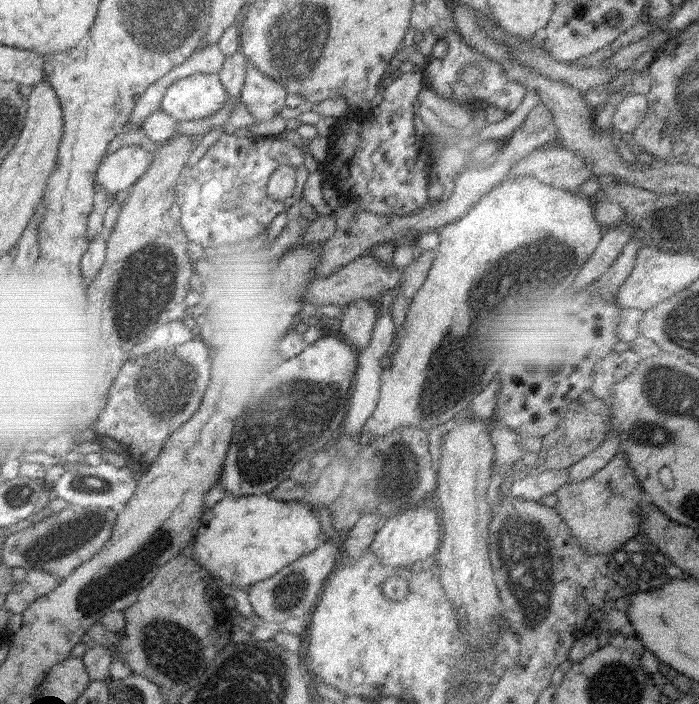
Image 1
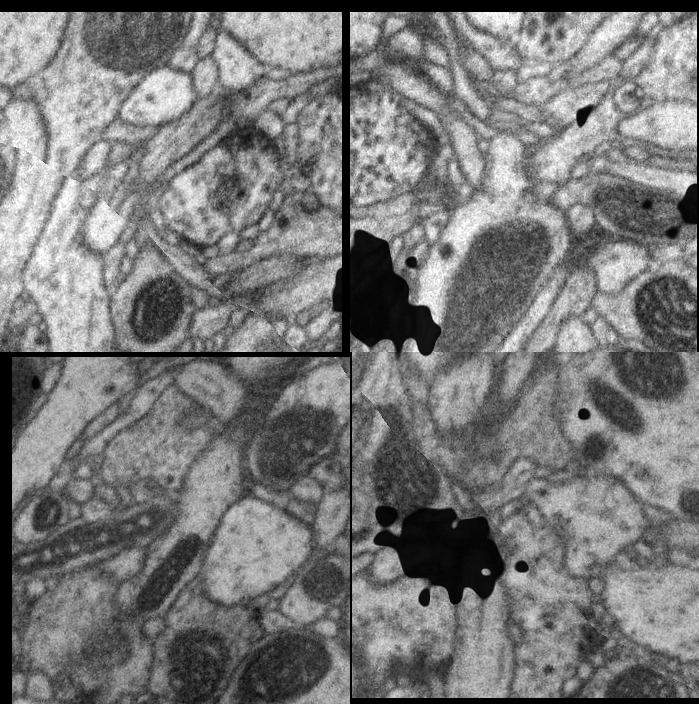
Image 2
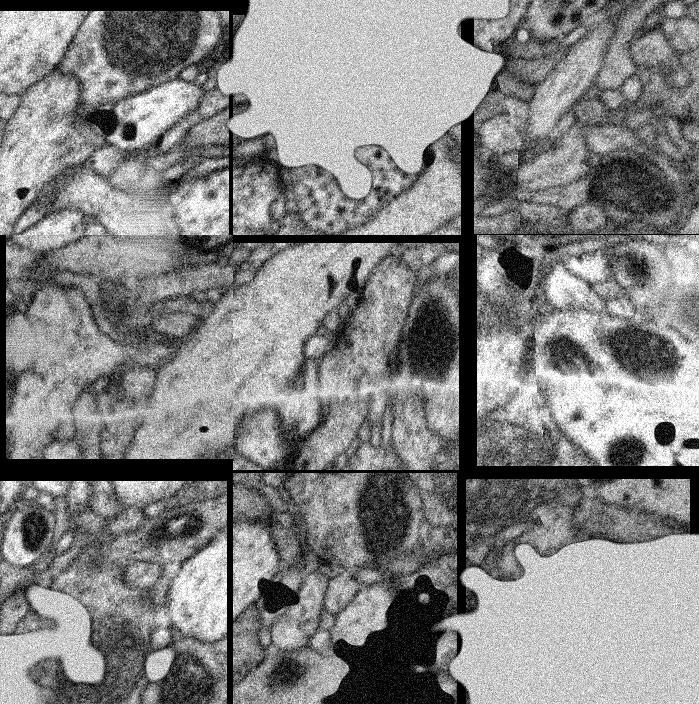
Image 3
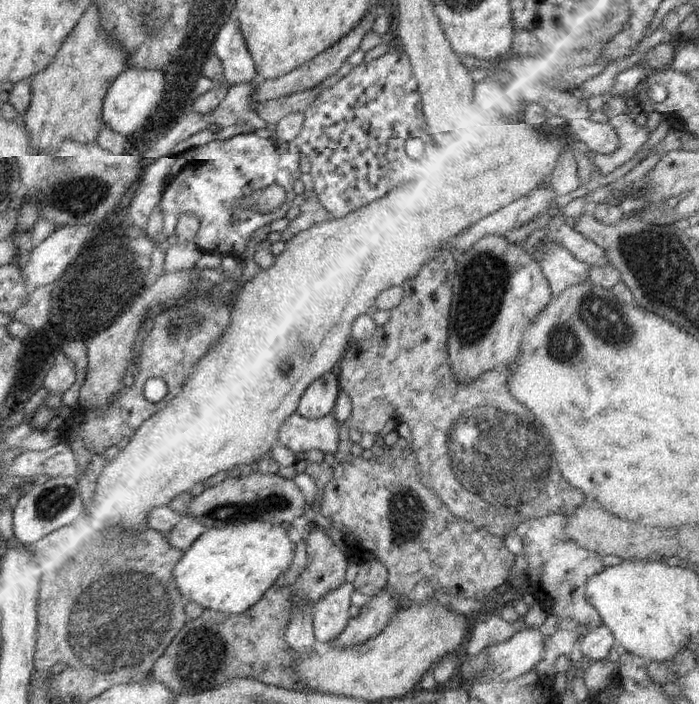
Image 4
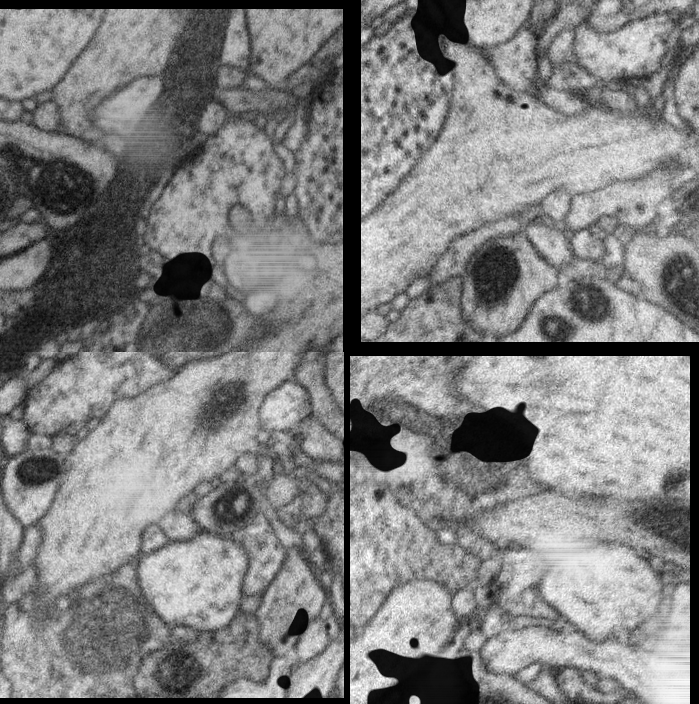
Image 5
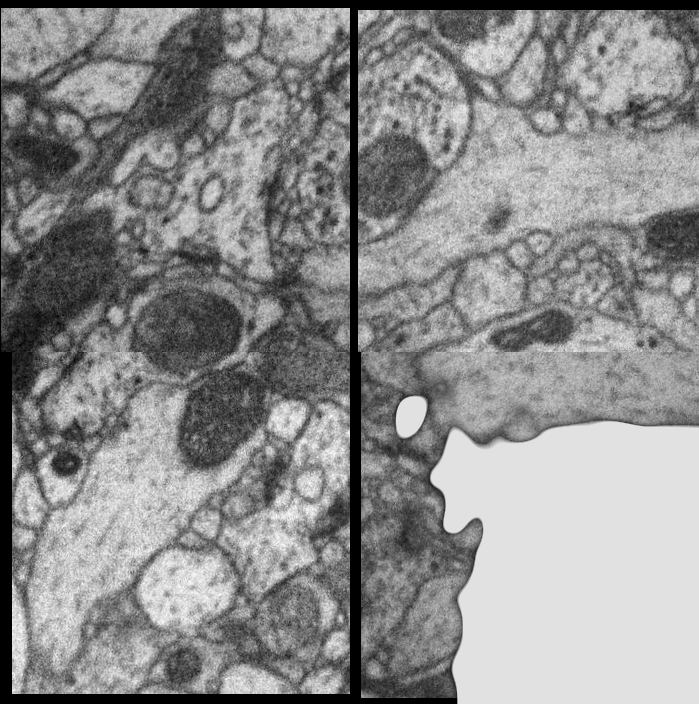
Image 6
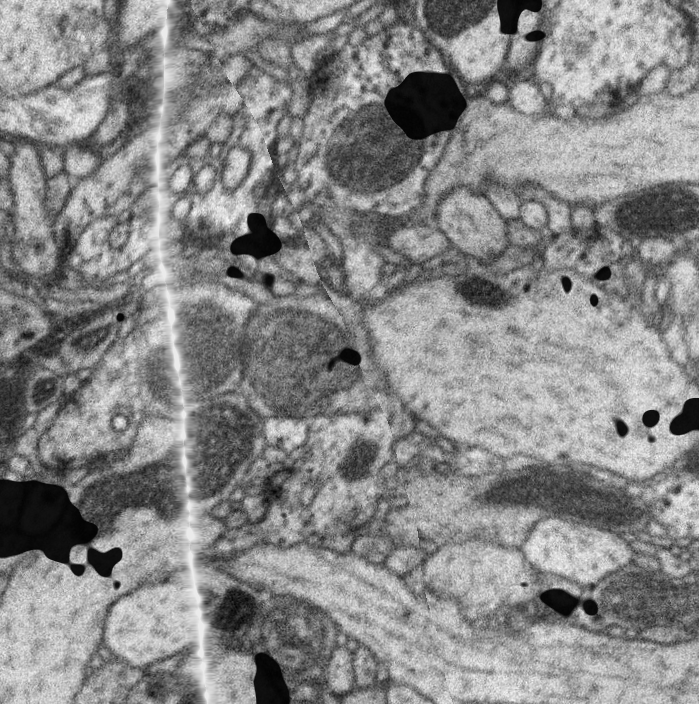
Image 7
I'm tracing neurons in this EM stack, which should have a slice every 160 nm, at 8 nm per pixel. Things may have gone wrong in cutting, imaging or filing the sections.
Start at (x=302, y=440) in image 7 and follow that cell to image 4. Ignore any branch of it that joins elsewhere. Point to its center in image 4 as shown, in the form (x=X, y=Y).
(x=319, y=400)

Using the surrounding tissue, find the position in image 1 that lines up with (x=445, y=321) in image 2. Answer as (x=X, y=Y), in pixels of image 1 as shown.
(x=454, y=335)

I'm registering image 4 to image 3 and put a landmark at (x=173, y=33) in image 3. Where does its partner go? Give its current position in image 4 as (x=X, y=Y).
(x=168, y=21)

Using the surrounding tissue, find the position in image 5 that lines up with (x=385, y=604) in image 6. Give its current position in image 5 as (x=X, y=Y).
(x=364, y=612)

